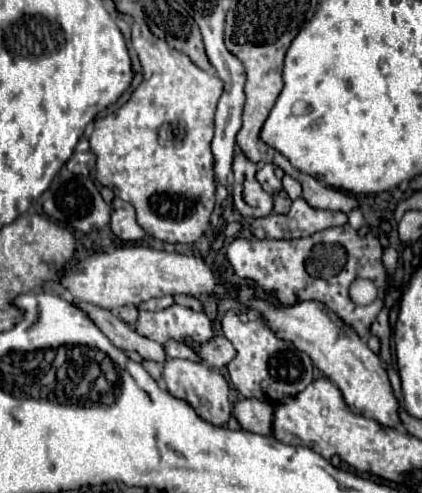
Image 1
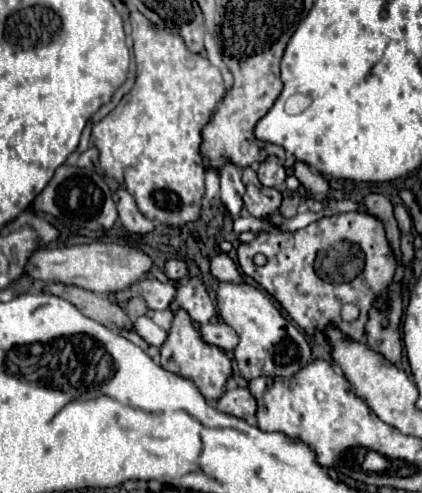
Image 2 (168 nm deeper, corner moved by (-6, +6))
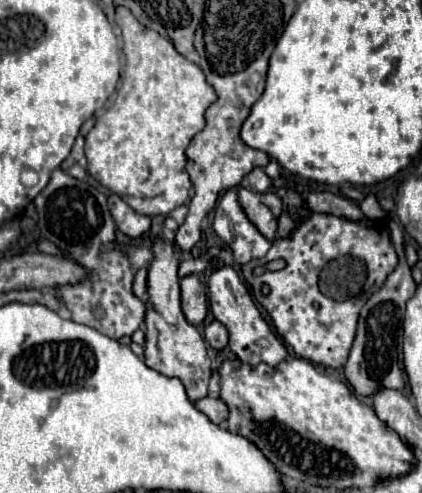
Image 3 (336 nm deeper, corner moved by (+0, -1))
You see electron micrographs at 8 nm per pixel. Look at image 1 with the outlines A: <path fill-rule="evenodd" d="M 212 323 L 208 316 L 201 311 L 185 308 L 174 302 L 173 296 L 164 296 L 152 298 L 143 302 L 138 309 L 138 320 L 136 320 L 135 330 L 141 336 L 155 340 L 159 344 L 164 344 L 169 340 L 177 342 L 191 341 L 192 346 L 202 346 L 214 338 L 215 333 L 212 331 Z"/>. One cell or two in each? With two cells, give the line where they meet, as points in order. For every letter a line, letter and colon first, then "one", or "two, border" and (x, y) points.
A: two, border (175, 303), (154, 311), (140, 308)

